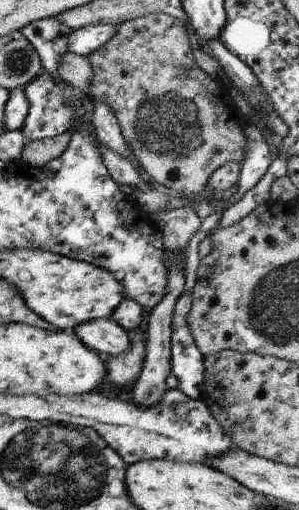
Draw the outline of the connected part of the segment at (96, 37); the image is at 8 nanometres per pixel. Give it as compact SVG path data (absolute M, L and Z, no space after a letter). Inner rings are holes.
M91 25L75 29L69 33L67 48L72 53L88 56L90 52L105 44L116 31L114 25Z

